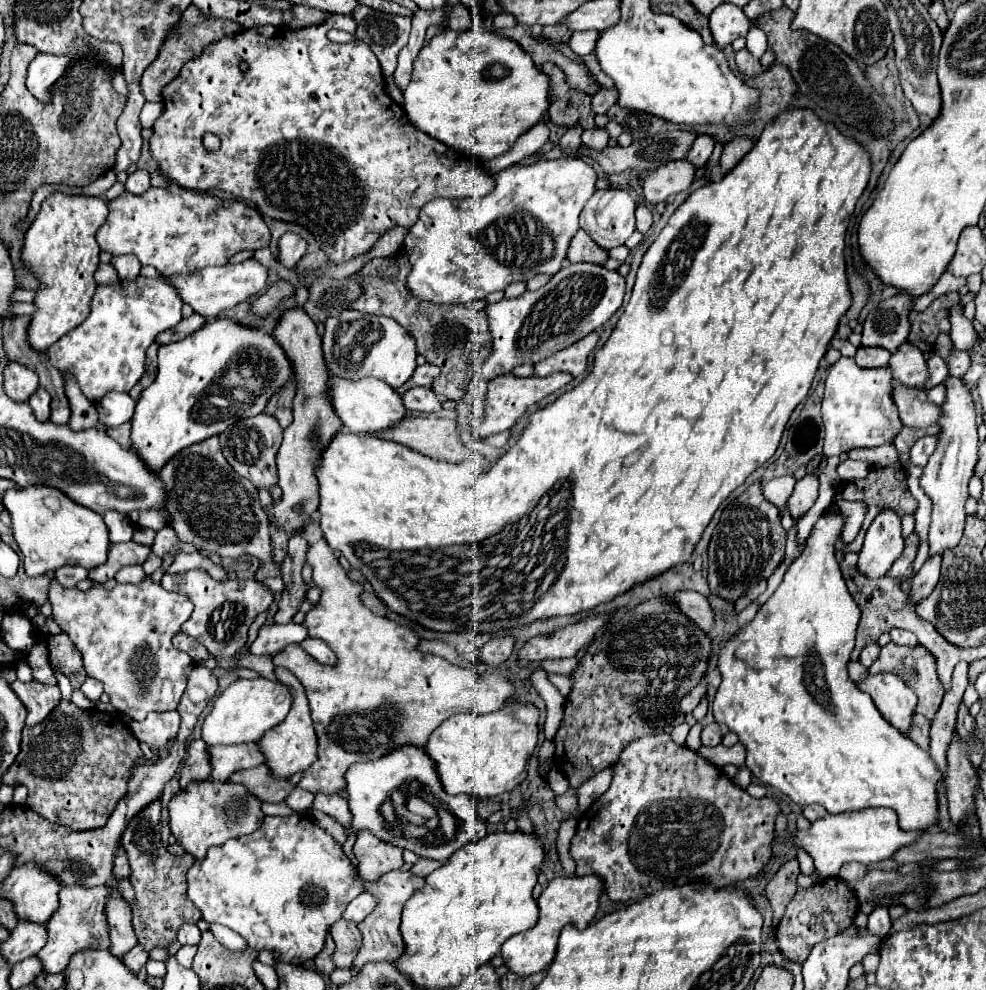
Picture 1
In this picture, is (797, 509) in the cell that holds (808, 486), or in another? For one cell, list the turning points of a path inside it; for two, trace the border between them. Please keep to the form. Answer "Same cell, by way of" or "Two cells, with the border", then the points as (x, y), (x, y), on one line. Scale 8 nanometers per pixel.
Same cell, by way of (801, 509)

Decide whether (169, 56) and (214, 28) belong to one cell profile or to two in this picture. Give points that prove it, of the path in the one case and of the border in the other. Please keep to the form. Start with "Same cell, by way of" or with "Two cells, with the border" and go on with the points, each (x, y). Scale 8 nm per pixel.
Same cell, by way of (195, 30)

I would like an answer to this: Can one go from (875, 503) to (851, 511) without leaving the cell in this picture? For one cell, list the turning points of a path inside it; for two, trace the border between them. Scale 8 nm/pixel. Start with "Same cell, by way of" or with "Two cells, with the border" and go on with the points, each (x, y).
Two cells, with the border (841, 543), (850, 544), (854, 541), (862, 528), (866, 513), (868, 513), (868, 505), (866, 503), (851, 502), (843, 499)

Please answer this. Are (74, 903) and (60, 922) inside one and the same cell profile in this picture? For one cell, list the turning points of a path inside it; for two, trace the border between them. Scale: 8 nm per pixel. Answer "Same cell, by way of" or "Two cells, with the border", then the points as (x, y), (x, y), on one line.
Same cell, by way of (66, 912)

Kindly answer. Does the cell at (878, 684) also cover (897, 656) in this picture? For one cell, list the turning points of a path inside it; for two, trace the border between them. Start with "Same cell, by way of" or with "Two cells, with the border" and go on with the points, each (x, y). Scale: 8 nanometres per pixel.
Two cells, with the border (869, 672), (871, 674), (892, 672), (901, 677), (904, 683), (917, 695), (915, 714)

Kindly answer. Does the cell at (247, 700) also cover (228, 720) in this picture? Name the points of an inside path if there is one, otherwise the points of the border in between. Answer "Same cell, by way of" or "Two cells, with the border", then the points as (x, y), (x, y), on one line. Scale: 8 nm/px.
Same cell, by way of (245, 718)

